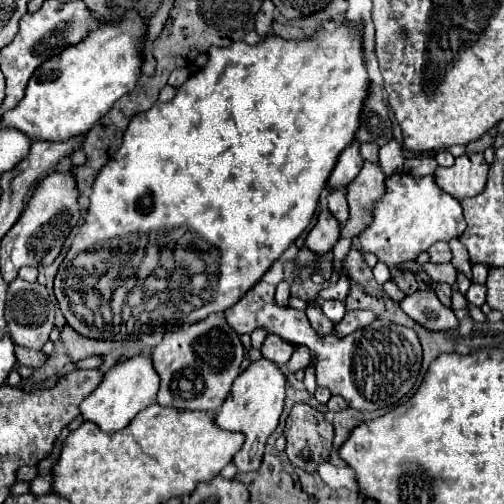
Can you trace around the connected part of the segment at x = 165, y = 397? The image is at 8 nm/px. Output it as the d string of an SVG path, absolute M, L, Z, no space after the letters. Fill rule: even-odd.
M214 313L198 323L168 331L152 351L152 361L160 375L158 403L166 407L218 413L240 373L242 359L244 345L238 333L226 323L224 317Z

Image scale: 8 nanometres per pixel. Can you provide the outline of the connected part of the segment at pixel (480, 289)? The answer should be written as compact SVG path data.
M470 283L470 289L466 293L466 299L468 303L476 305L476 307L482 307L484 301L486 301L486 285L480 285L480 283Z

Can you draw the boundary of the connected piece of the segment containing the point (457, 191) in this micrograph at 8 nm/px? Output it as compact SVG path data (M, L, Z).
M464 153L456 157L452 167L436 169L436 183L456 199L466 199L482 193L488 177L488 165L482 153Z

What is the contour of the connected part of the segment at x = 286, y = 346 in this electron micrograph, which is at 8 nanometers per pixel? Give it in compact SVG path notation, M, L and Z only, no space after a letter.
M268 335L264 345L262 345L262 357L278 363L280 367L286 367L286 363L292 357L294 347L290 343L286 343L284 339L278 339L276 335Z

